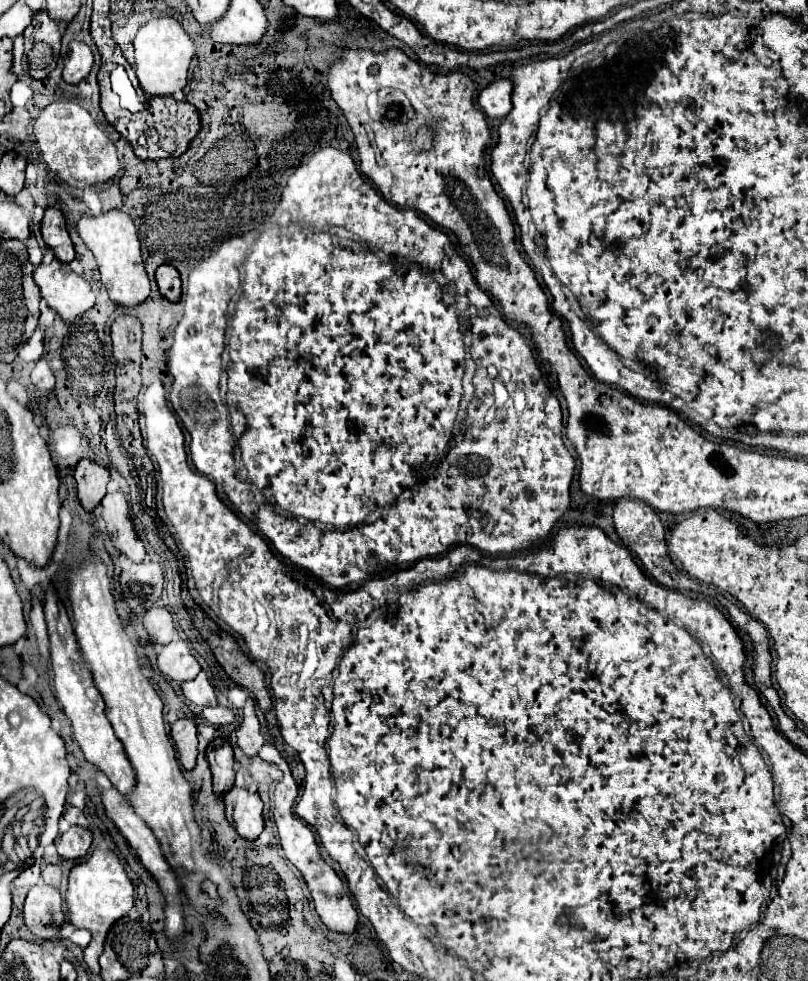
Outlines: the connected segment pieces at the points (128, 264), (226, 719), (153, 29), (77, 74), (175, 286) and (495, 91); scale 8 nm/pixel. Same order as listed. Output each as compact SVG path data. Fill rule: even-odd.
M110 210L102 214L100 218L84 216L78 222L78 234L88 246L88 250L96 256L100 276L102 276L102 286L108 290L112 302L126 306L126 308L134 308L150 296L150 280L146 276L144 262L140 256L138 232L128 214L120 210Z
M206 706L206 708L202 708L202 716L204 716L204 720L208 720L214 726L224 726L224 724L234 722L234 712L224 706L214 706L214 708Z
M162 16L162 18L154 18L148 24L144 24L134 38L134 50L136 50L134 72L138 76L138 82L144 94L152 98L172 96L176 90L182 90L186 86L188 66L190 66L190 60L196 48L178 20L170 16Z
M70 42L68 58L64 64L64 80L68 84L80 84L90 74L92 64L94 64L92 50L84 42Z
M160 266L156 270L156 284L160 294L168 300L168 302L178 302L180 300L180 274L174 266Z
M498 80L478 94L478 106L488 118L504 118L512 110L512 82Z

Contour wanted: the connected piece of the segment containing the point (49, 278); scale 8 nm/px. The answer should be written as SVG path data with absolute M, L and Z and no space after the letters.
M52 260L50 264L40 264L34 272L34 282L40 286L40 296L64 322L74 320L94 306L94 294L86 280L74 274L64 262Z

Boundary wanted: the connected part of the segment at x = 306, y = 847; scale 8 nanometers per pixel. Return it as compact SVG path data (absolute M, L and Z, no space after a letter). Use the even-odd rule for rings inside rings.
M264 744L262 750L258 752L258 756L262 760L270 760L272 764L276 764L284 778L282 782L276 786L274 790L274 822L278 826L278 834L280 834L280 844L282 844L282 850L286 854L286 858L302 872L306 884L308 884L308 890L314 898L314 904L316 904L316 912L320 914L322 922L332 930L332 932L340 932L340 934L352 934L356 932L356 924L358 924L358 912L356 908L352 906L352 900L350 900L350 894L346 892L346 884L342 882L342 878L322 860L320 856L320 850L318 850L318 844L314 840L314 834L310 832L308 824L304 824L302 820L298 820L294 814L292 814L292 806L294 806L294 800L298 796L298 786L292 778L292 772L290 772L290 766L286 764L286 760L278 754L278 750L272 746L272 744Z

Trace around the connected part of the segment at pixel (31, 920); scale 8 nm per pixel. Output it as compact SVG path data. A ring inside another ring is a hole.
M36 884L30 888L26 902L24 902L24 922L30 928L30 932L38 938L58 938L60 924L64 922L64 912L62 912L62 896L54 886L48 884Z

